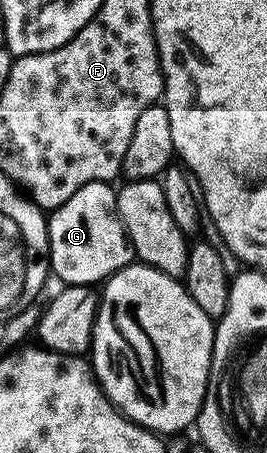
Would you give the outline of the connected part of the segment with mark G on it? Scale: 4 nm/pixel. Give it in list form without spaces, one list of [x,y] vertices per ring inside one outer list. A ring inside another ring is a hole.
[[[102,180],[89,182],[81,186],[69,202],[50,213],[47,222],[47,240],[51,244],[49,268],[63,279],[64,285],[95,286],[132,263],[133,249],[115,210],[116,189],[111,187]]]

